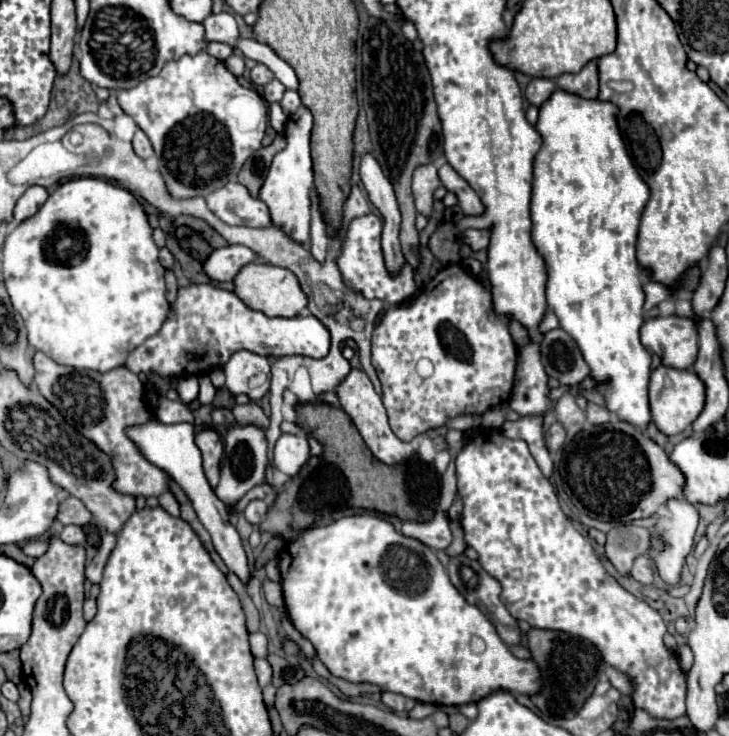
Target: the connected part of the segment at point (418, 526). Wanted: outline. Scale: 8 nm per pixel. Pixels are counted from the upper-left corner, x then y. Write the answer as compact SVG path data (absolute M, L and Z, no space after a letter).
M437 511L431 521L405 521L403 535L419 539L431 549L447 549L451 543L451 527L449 527L449 517L443 511Z

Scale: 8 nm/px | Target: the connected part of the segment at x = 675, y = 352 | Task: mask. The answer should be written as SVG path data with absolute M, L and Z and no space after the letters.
M657 317L641 327L641 343L663 359L663 365L687 369L697 359L697 321L689 317Z

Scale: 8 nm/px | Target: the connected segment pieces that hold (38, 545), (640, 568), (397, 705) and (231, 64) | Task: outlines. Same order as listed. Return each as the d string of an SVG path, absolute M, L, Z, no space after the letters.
M43 539L29 541L29 543L23 547L23 553L25 553L25 555L29 555L29 557L33 557L33 559L41 557L45 551L47 551L47 541L43 541Z
M641 555L633 561L631 577L637 579L639 583L651 583L653 581L653 569L651 569L651 561L647 555Z
M389 691L383 693L383 703L385 703L391 711L395 711L395 713L411 711L411 709L415 707L415 701L413 701L413 699L409 699L409 697L405 697L405 695L399 695L399 693L389 693Z
M231 55L229 59L225 59L225 65L229 67L229 71L231 71L235 77L243 75L243 71L245 71L245 63L243 63L243 57L239 57L239 55Z

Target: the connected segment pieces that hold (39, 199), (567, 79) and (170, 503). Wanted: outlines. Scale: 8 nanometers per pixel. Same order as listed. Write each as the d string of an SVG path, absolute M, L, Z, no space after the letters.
M29 187L27 191L25 191L25 195L17 201L17 205L15 205L15 211L13 211L13 217L15 217L15 221L25 221L27 217L31 217L31 215L35 215L37 211L39 211L39 207L45 203L45 199L49 197L49 193L45 191L45 187Z
M589 61L579 73L565 73L557 77L557 87L579 95L583 99L597 99L599 79L597 79L597 61Z
M163 493L163 495L159 495L159 505L167 511L167 513L171 513L173 517L179 517L179 503L177 503L177 499L173 497L173 493Z

